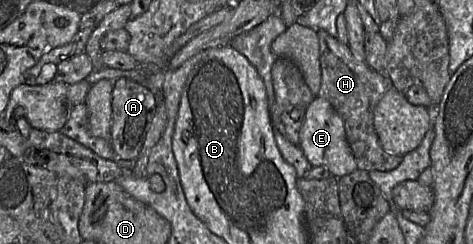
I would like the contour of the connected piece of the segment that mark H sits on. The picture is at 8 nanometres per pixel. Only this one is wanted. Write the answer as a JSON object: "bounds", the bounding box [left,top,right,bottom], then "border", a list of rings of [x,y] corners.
{"bounds":[317,30,403,171],"border":[[[325,30],[317,31],[321,66],[321,85],[318,95],[334,107],[344,122],[346,138],[357,163],[357,169],[391,171],[403,156],[387,153],[381,146],[374,129],[374,109],[392,87],[383,73],[372,70],[366,63],[356,59],[348,44],[341,43]]]}

